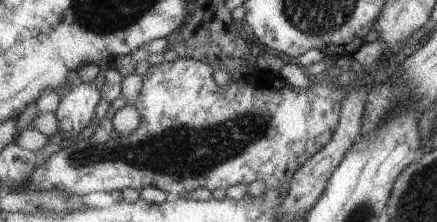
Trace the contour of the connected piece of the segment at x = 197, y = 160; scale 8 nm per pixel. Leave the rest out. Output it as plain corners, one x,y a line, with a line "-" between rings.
179,58
175,62
162,62
160,65
154,65
151,73
143,76
144,82
139,95
134,98
133,104
140,113
141,123
139,127
129,137
121,137
112,127
112,117
116,111
124,108
127,104
126,97
121,95
110,103
107,115
101,118
101,122
96,127
96,132
87,140
77,140
71,142
67,147
58,149
49,157
48,163
40,166
37,165
32,171
32,177
26,182
24,190
52,190
63,188
67,193
75,194
77,197
87,195
92,191
123,191
127,187
137,189
153,186
161,191
167,192
172,196
180,196
182,193
188,193
199,187
207,187
212,192
214,189
223,189
225,191
232,185
243,183
249,185
252,181
263,181
268,188
280,188
285,183
290,183
293,174
310,158
319,152
331,141
333,132
336,130
338,119
340,118
341,98
344,91
341,87
331,89
327,82
323,85
312,85
308,89
296,88
284,80
276,72
263,72
257,70
254,75
248,77
248,81
243,84
229,83
225,87
215,84
213,79
215,70
206,63
199,60

